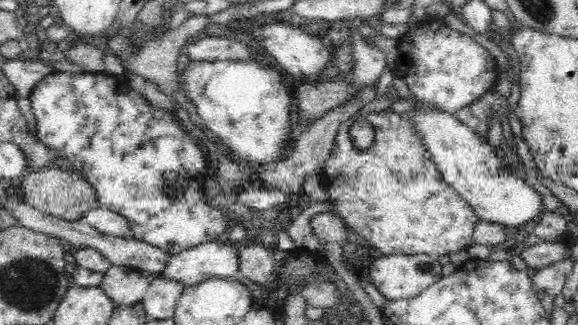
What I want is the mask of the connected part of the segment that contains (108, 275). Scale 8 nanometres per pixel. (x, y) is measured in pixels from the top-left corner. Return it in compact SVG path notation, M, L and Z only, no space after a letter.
M111 265L105 272L100 287L116 305L136 303L146 293L149 280L141 272L128 266Z

